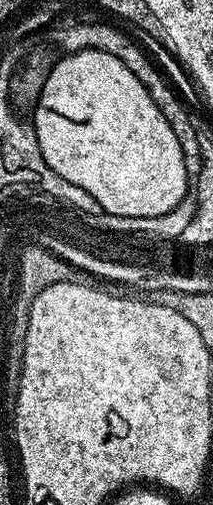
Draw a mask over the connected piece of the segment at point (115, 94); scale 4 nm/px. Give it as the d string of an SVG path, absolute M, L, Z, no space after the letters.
M94 50L63 53L48 70L43 88L32 111L34 111L32 125L36 140L39 141L40 150L43 152L43 158L47 161L48 167L59 173L69 183L84 188L100 204L100 208L105 213L115 214L118 217L162 216L166 212L171 212L172 208L176 208L178 204L188 198L188 175L185 168L184 154L182 154L180 144L168 126L168 120L164 118L163 112L160 112L155 101L149 96L144 84L116 56L109 55L108 52Z

